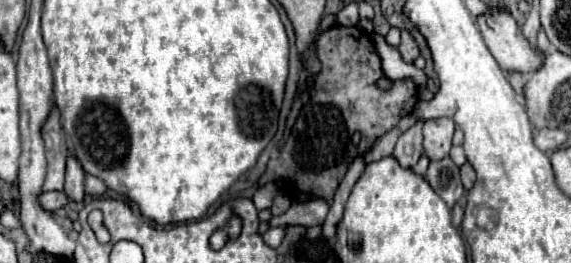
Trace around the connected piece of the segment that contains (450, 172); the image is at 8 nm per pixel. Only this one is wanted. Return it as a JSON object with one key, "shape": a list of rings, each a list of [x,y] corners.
{"shape":[[[449,157],[441,161],[431,161],[425,173],[425,179],[435,189],[435,193],[447,203],[449,209],[453,209],[453,205],[465,193],[461,179],[459,179],[459,167]]]}

